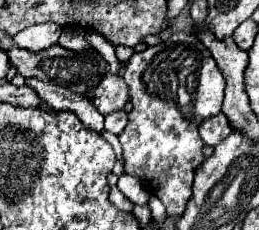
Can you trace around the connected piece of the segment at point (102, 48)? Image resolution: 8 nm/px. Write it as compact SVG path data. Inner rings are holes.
M87 32L85 39L96 51L106 58L110 73L112 75L120 75L120 61L116 57L113 45L98 32Z

